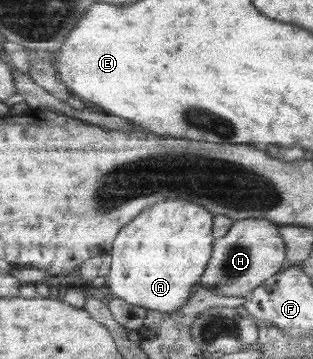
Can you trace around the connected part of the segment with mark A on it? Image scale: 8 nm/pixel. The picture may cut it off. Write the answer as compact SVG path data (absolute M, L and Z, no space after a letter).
M168 199L144 211L117 238L107 286L118 298L149 310L176 313L199 289L215 253L215 217L210 209L187 199Z

